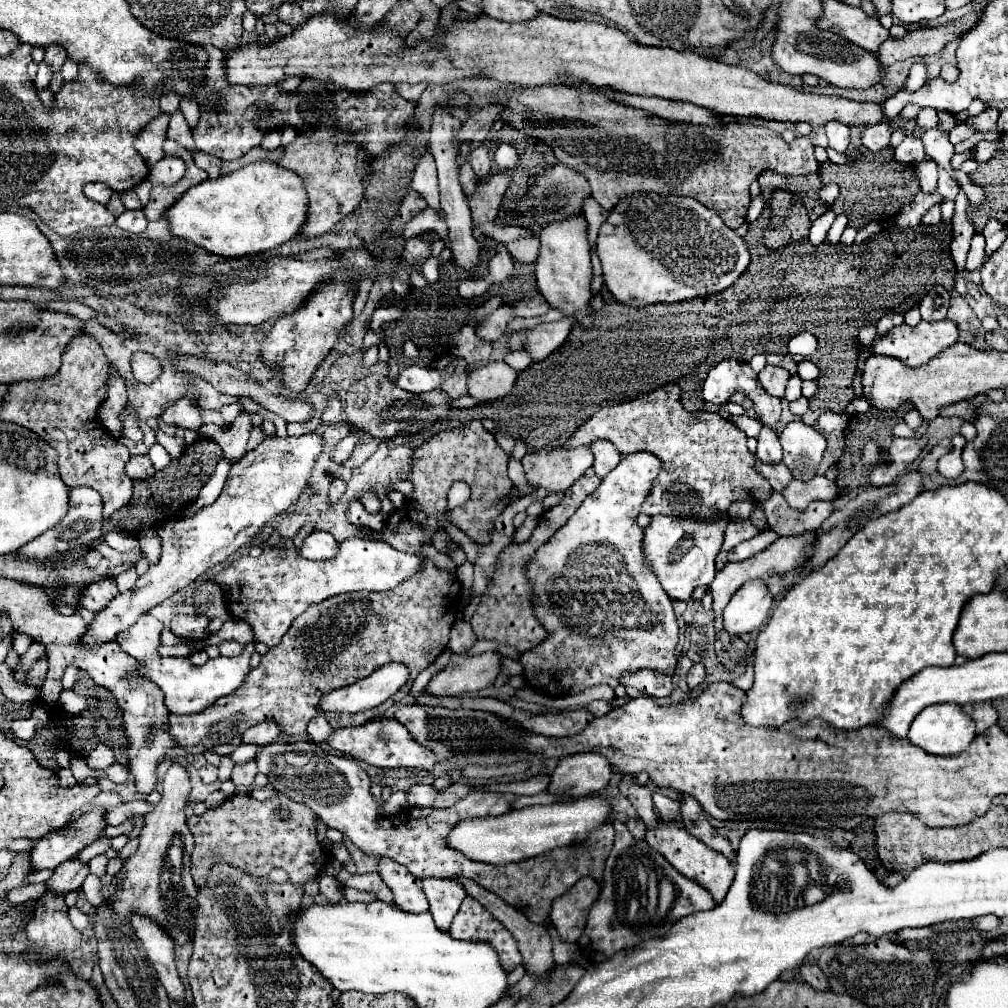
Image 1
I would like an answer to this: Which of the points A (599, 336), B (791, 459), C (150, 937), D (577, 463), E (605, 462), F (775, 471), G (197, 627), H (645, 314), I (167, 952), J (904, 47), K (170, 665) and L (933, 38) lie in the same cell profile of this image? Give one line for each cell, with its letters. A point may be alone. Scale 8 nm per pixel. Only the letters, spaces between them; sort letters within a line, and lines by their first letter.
A H
B
C I
D
E
F
G
J L
K

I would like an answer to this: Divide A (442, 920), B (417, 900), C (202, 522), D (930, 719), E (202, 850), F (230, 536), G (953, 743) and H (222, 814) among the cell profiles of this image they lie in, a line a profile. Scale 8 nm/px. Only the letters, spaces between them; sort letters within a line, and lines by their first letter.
A
B
C F
D G
E H

